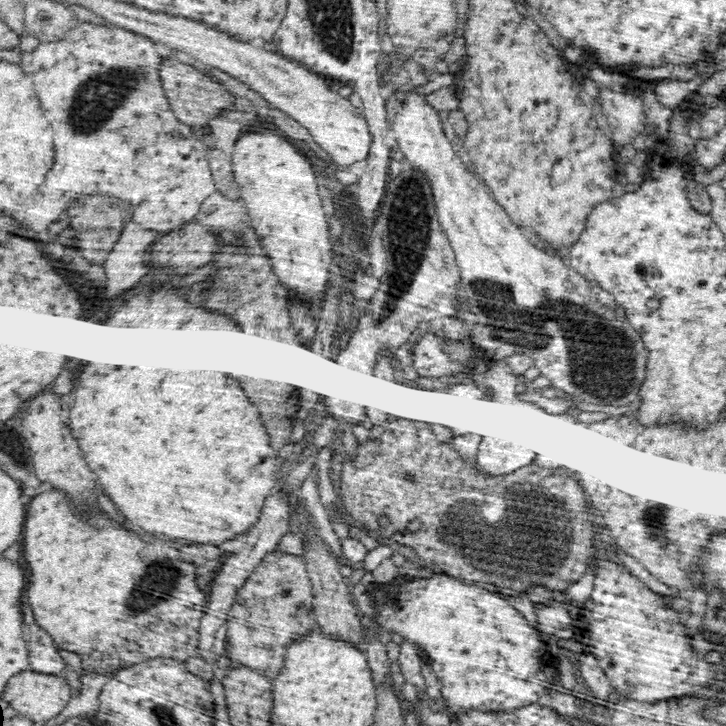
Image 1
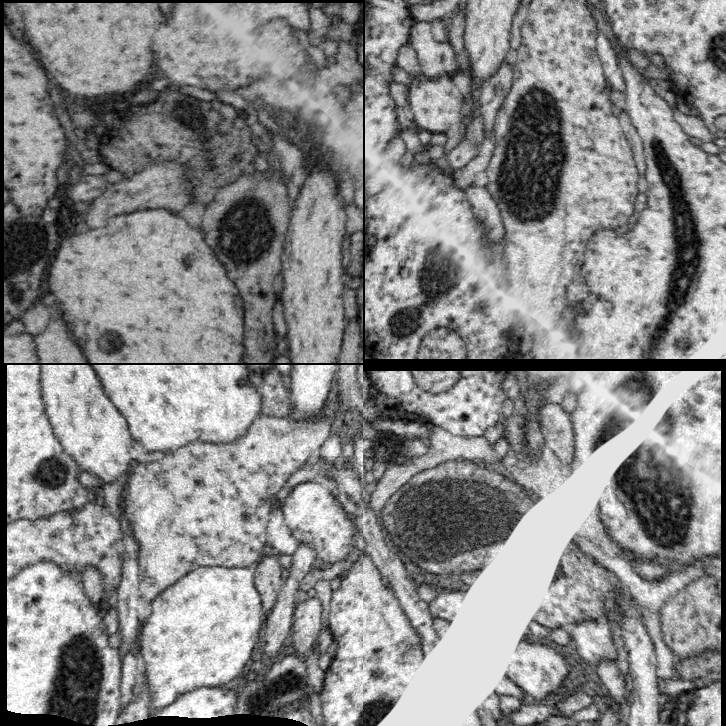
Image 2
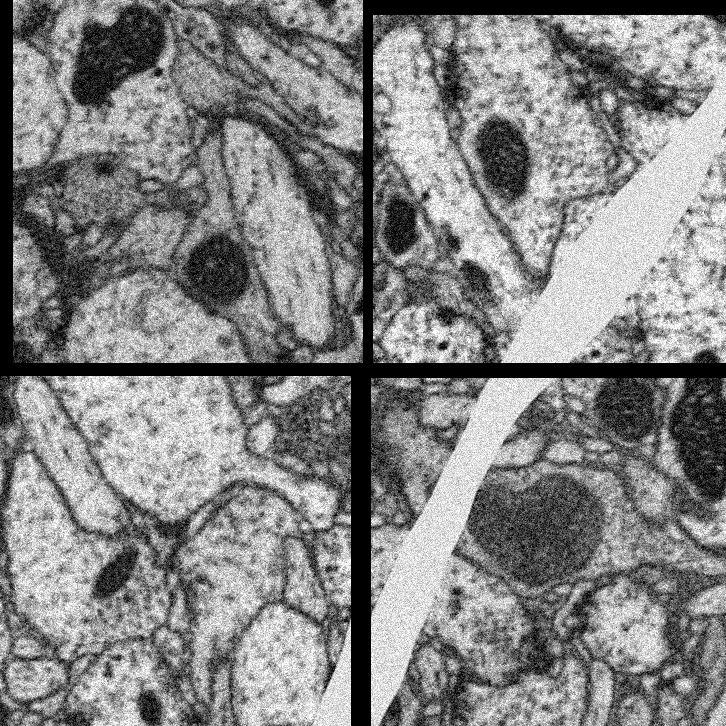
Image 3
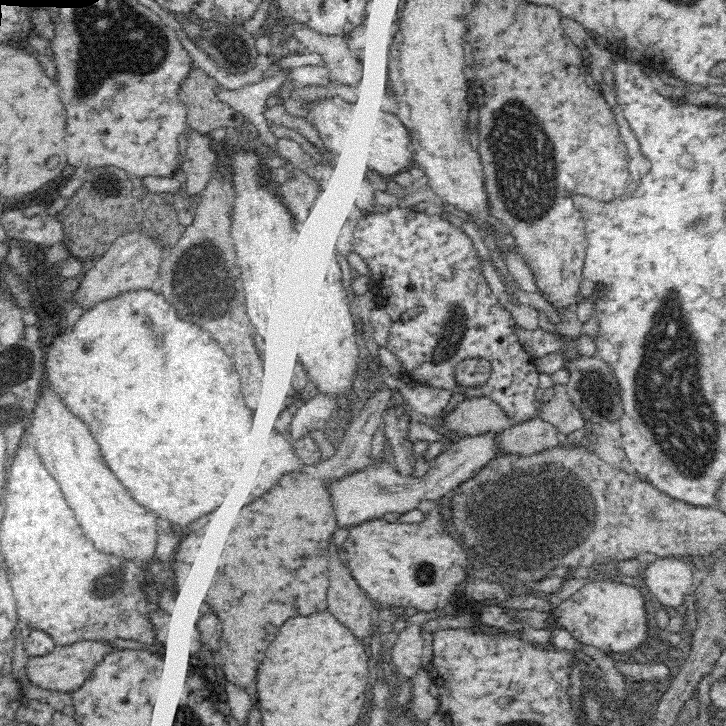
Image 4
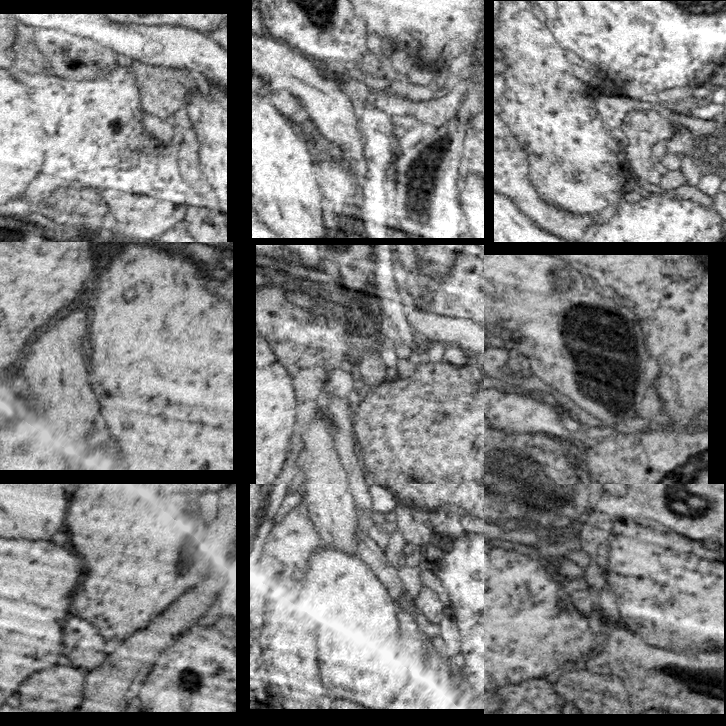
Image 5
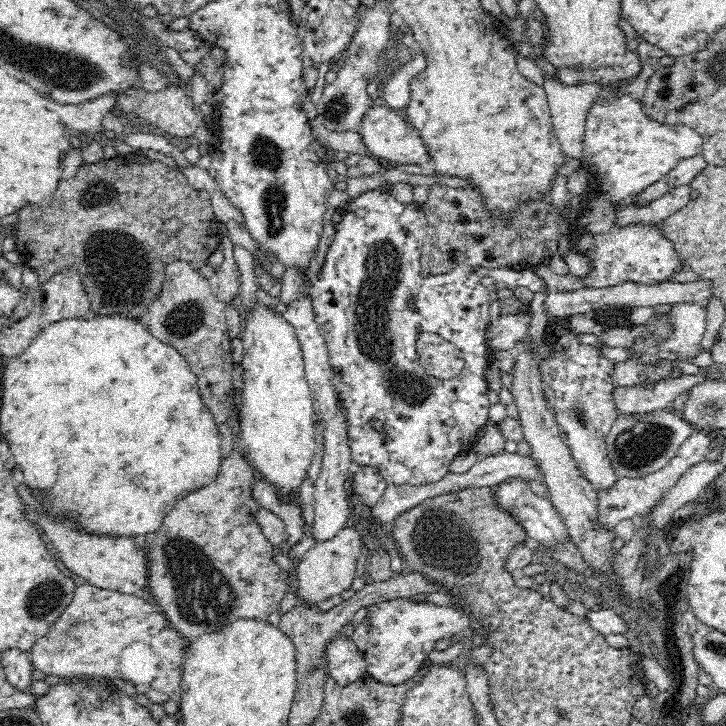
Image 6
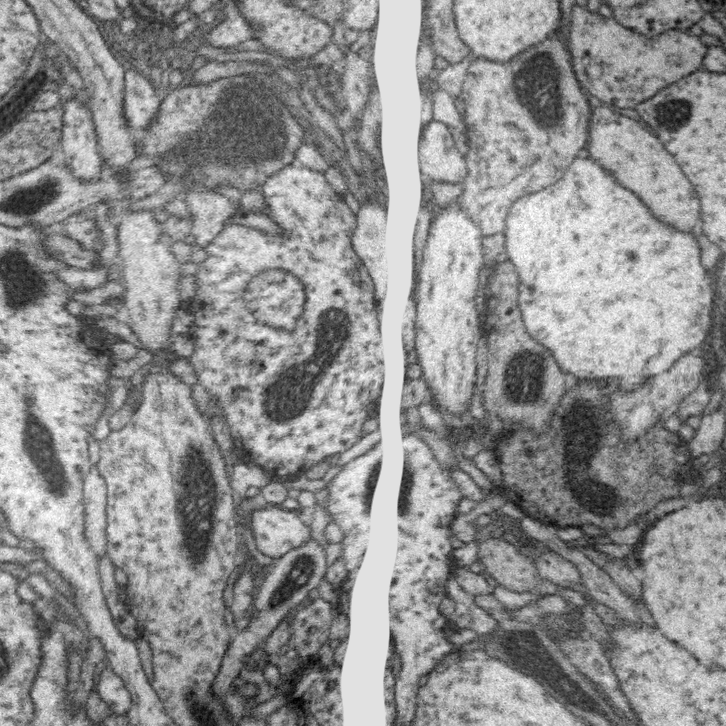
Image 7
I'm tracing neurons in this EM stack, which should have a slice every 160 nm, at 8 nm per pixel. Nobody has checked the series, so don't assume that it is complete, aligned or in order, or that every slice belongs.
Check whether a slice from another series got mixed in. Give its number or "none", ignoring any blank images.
none

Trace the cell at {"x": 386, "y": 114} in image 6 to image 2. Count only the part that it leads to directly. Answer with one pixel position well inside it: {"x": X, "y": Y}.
{"x": 436, "y": 105}

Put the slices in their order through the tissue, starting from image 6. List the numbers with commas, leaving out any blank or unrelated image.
6, 7, 2, 4, 3, 1, 5

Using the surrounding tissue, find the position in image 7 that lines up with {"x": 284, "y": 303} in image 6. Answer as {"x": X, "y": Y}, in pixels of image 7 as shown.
{"x": 425, "y": 371}

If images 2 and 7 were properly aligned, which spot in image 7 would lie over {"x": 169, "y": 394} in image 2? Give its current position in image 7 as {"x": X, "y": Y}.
{"x": 574, "y": 221}

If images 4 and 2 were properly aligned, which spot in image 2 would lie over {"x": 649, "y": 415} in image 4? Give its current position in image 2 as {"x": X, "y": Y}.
{"x": 626, "y": 493}

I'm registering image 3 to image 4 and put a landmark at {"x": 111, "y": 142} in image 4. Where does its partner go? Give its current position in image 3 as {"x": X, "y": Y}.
{"x": 114, "y": 133}

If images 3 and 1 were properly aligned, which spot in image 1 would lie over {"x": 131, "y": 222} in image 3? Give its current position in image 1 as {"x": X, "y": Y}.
{"x": 140, "y": 264}

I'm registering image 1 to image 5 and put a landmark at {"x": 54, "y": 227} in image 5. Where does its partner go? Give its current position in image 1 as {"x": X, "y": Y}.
{"x": 66, "y": 228}

